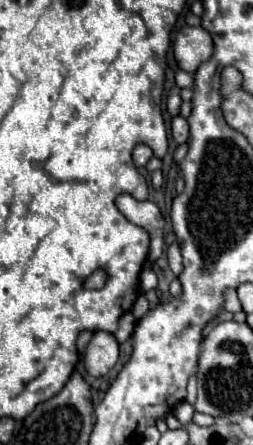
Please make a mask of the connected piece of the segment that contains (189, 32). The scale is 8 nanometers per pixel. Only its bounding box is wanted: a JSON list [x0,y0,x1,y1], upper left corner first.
[174,26,214,74]

